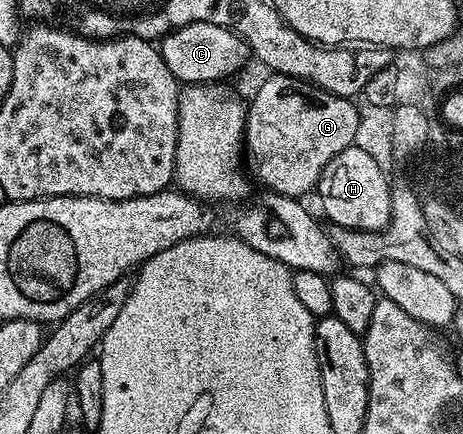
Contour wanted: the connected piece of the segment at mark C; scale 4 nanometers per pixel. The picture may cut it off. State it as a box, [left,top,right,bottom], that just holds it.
[160,22,251,86]

